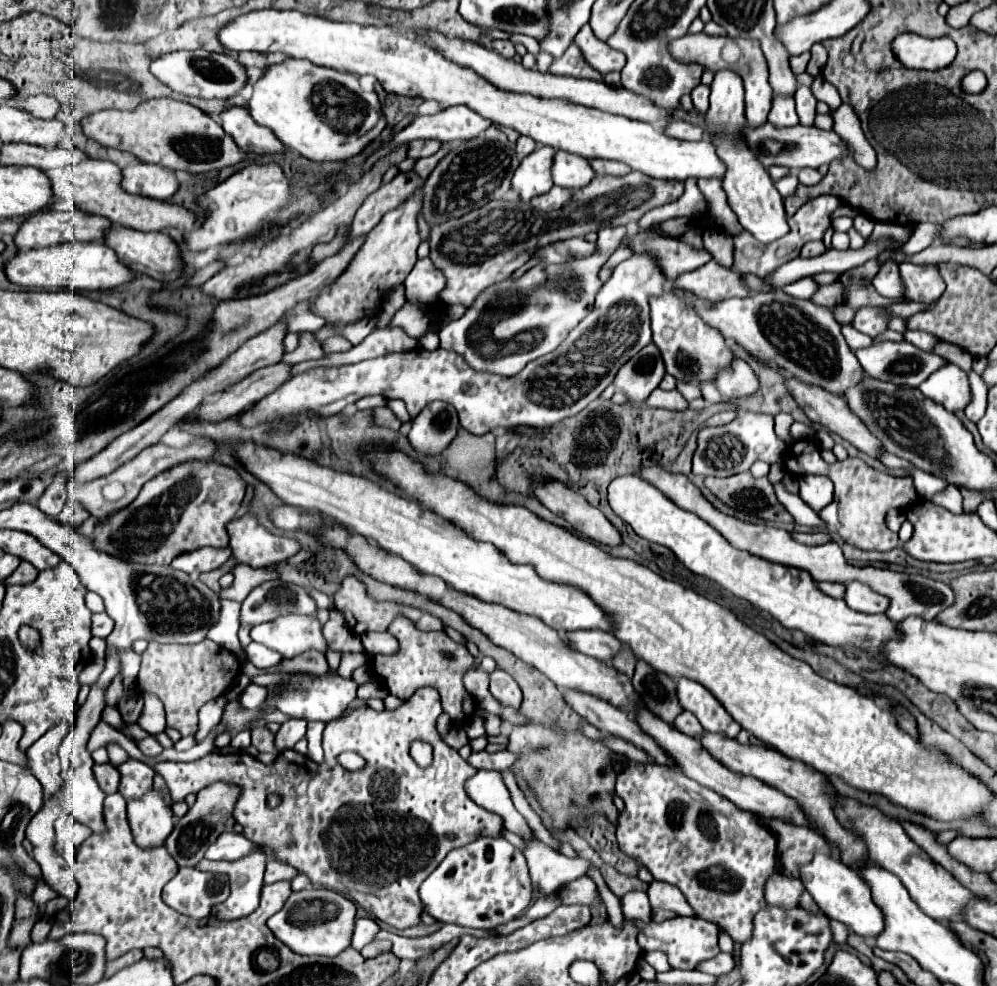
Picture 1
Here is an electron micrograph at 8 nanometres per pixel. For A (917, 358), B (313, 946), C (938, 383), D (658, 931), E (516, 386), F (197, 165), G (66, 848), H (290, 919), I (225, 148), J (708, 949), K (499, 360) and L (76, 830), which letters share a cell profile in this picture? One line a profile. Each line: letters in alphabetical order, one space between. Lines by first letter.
A
B H
C
D J
E
F I
G L
K

